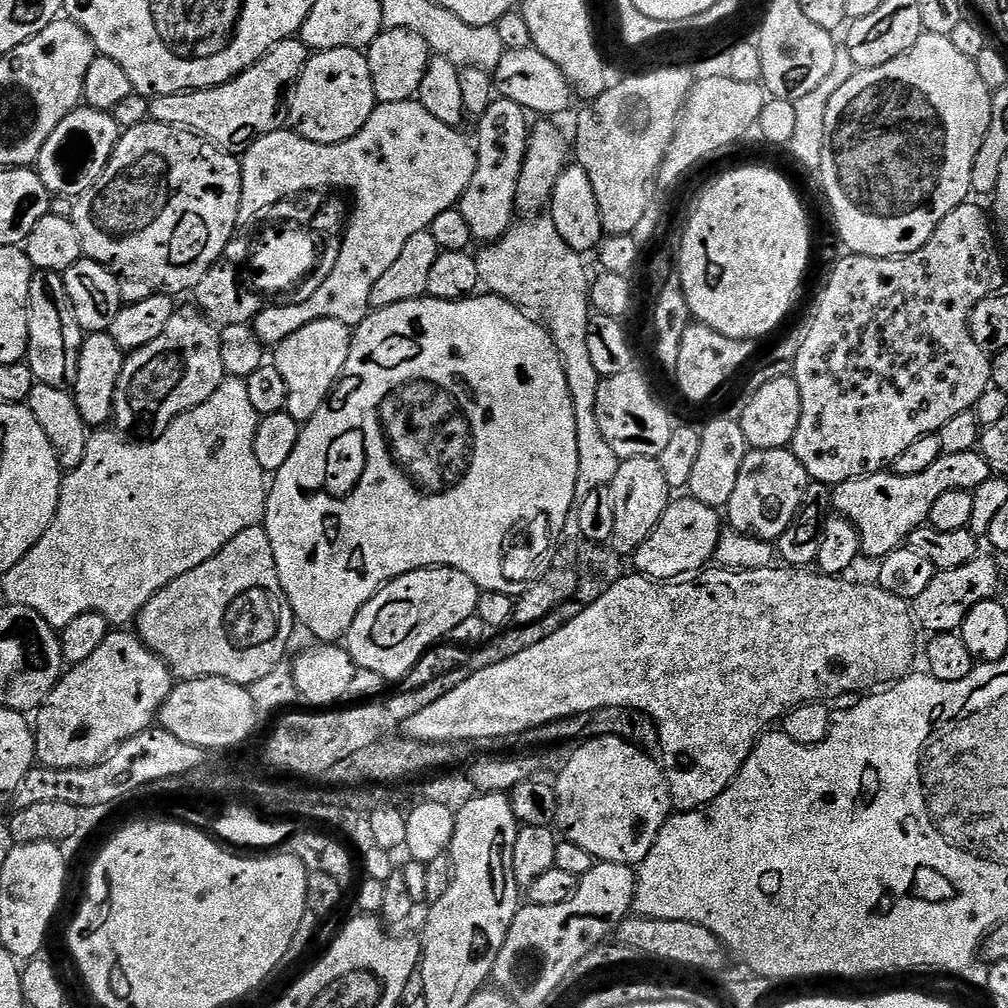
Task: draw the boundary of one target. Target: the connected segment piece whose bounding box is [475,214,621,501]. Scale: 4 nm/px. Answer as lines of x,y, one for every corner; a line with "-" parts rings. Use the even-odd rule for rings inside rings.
533,215
531,218
524,218
520,221
513,223
503,238
485,243
481,247
484,249
475,253
478,262
478,274
480,275
481,285
491,295
501,296
503,300
510,302
516,308
525,310
537,308
540,311
538,313
539,319
548,329
548,333
552,335
556,349
560,352
566,370
566,382
570,386
570,394
574,402
574,418
578,426
578,486
576,487
576,498
577,501
582,501
593,490
611,485
614,474
618,474
618,466
621,461
620,456
614,454
610,442
606,442
606,438
602,435
596,417
598,386
602,378
598,374
598,370
594,370
594,362
590,359
590,349
586,342
588,323
594,315
590,307
590,275
588,276
588,268
584,265
585,257
581,253
570,250
570,246
566,246
566,241
562,238
562,234
558,234
558,229
554,226
551,215

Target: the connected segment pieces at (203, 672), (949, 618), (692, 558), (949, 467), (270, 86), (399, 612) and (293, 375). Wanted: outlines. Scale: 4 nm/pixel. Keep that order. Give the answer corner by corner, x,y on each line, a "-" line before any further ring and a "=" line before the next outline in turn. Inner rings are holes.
259,526
242,530
242,534
230,538
230,542
226,542
226,546
222,546
222,550
218,550
218,554
214,554
212,558
206,558
206,562
202,562
202,566
187,571
186,574
182,574
181,577
170,582
164,589
158,590
146,603
140,615
136,617
134,628
140,639
144,641
144,645
156,656
162,657
177,681
222,678
226,682
255,686
259,680
266,678
266,674
270,674
274,670
274,666
285,663
284,651
287,650
288,643
292,640
292,624
294,625
292,607
282,590
282,582
278,578
278,566
274,562
274,549
270,546
270,538
266,534
266,530
=
977,554
973,560
966,562
966,566
958,566
945,572
937,571
930,586
926,586
926,590
922,590
922,594
918,594
918,598
911,601
912,615
917,625
923,631
925,628
928,634
955,632
962,626
966,614
970,614
970,610
974,610
978,602
993,599
999,588
999,566
990,557
=
673,499
669,503
650,538
646,538
646,542
642,542
634,554
635,571
649,580
675,582
691,577
713,563
722,531
721,513
697,500
683,499
=
979,450
966,454
941,454
938,462
933,462
927,470
922,470
922,474
898,474
885,470
835,485
832,488
832,508
839,515
854,522
860,535
860,546
865,557
883,558
892,553
895,548
901,547
911,537
914,529
923,528
928,524
930,509
934,507
934,502
938,502
938,498
942,498
942,494
946,494
946,490
966,490
972,493
978,486
982,486
982,482
986,482
993,475
992,468
=
298,38
278,42
254,66
222,86
155,97
150,104
151,119
158,124
186,128
218,148
243,150
259,136
281,131
282,101
302,74
309,55
310,49
=
419,568
378,589
358,610
346,647
357,668
374,670
386,682
400,680
440,639
451,637
458,622
475,616
482,589
457,568
=
319,320
310,322
310,326
302,326
302,330
294,330
290,338
275,345
274,363
278,374
282,374
286,382
286,410
290,418
294,418
301,426
318,414
344,375
346,358
350,358
352,333
353,329
349,325
337,320

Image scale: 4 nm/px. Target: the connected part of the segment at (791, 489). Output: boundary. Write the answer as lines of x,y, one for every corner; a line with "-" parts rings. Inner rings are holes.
788,448
751,449
742,462
742,470
738,470
738,483
734,485
734,495
726,509
731,531
769,542
779,540
786,526
790,526
798,506
802,506
809,483
802,462
798,462

